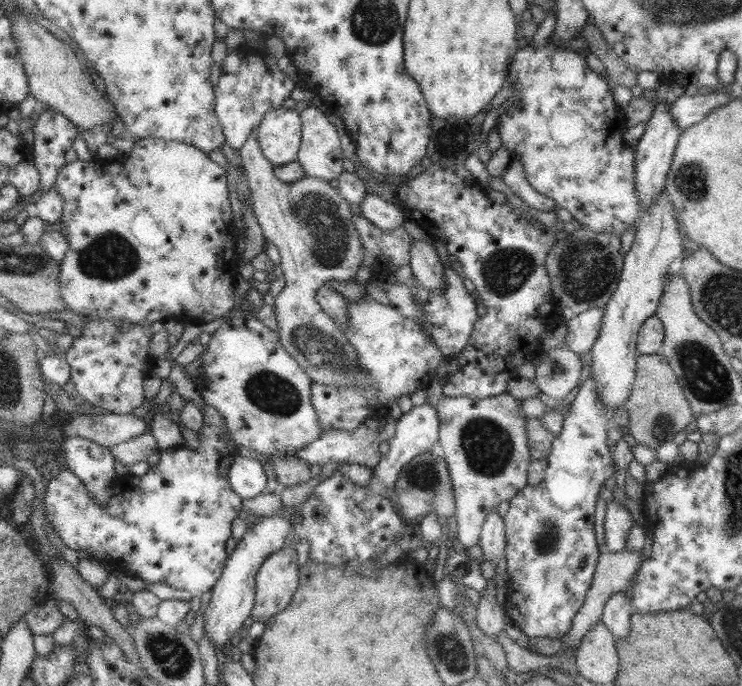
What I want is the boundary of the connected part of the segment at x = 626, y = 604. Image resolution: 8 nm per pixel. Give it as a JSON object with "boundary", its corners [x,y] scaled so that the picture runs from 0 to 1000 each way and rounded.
{"boundary":[[[841,863],[826,864],[815,878],[810,905],[829,933],[844,931],[850,914],[850,898],[857,892],[858,886]]]}

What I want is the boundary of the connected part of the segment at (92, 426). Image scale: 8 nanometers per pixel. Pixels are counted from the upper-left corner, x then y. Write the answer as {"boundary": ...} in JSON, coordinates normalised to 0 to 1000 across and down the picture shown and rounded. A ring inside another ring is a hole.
{"boundary":[[[146,602],[135,605],[112,603],[86,618],[84,633],[89,637],[111,637],[131,649],[148,652],[194,633],[199,609],[175,603]]]}

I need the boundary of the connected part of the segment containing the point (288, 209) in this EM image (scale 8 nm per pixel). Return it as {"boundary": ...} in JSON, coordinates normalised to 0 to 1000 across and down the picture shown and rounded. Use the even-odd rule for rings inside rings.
{"boundary":[[[345,187],[332,207],[323,216],[326,243],[334,258],[334,271],[338,277],[338,302],[345,312],[345,321],[353,332],[357,348],[369,354],[379,373],[377,391],[380,391],[384,417],[369,436],[369,456],[373,466],[373,485],[377,501],[385,513],[399,525],[404,536],[419,551],[420,557],[438,561],[453,561],[454,564],[474,564],[489,570],[508,570],[505,554],[489,542],[481,531],[480,509],[464,490],[458,472],[442,462],[434,453],[431,442],[425,436],[427,423],[445,408],[466,410],[474,408],[485,385],[489,380],[489,359],[484,341],[474,324],[476,312],[472,308],[470,294],[460,287],[453,274],[442,264],[431,259],[404,259],[396,267],[379,265],[371,259],[368,241],[352,220],[346,206]]]}

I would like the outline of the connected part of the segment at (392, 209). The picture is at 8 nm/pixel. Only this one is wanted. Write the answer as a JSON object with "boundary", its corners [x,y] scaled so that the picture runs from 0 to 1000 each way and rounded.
{"boundary":[[[493,281],[484,300],[487,313],[518,338],[536,332],[547,321],[536,296],[518,293],[511,284]]]}

